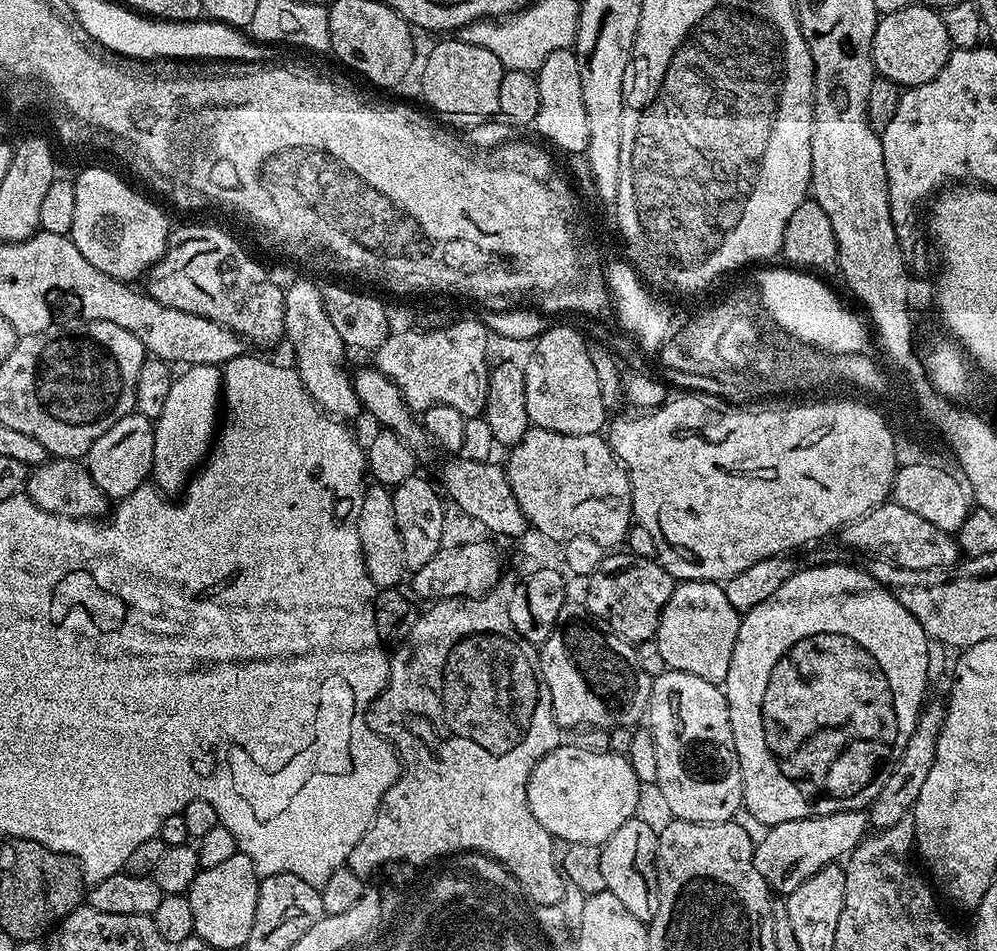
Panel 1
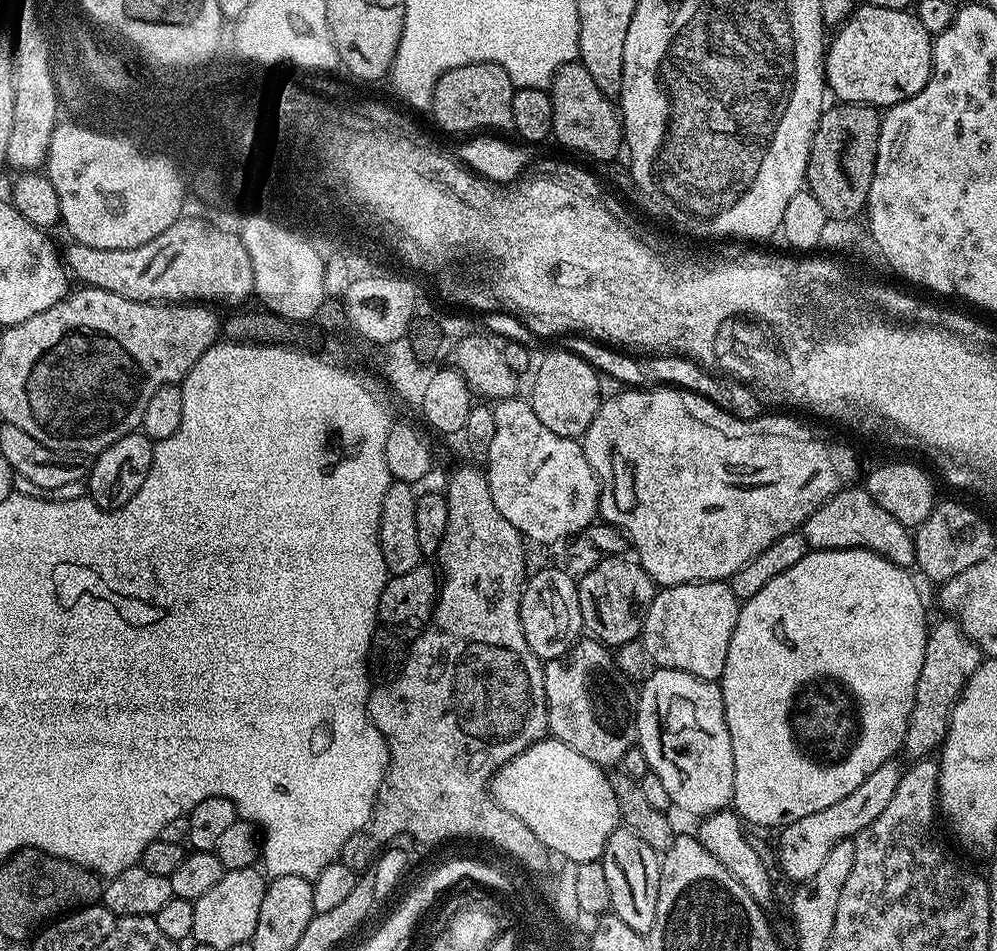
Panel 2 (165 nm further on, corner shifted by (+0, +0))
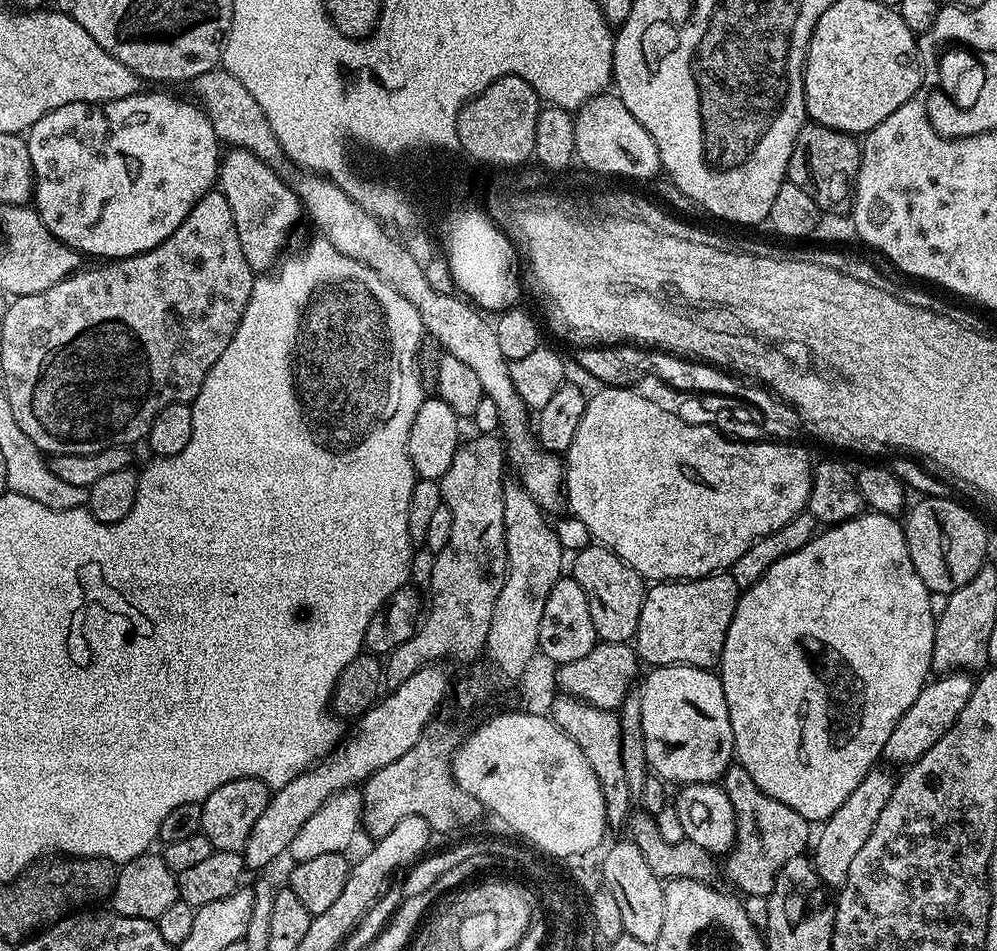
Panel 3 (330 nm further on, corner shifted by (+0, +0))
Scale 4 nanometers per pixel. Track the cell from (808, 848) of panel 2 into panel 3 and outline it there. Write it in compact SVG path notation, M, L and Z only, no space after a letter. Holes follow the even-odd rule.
M962 671L940 674L929 679L918 694L918 698L914 698L910 710L906 710L902 718L898 718L898 726L894 726L894 734L890 734L890 739L886 741L883 759L889 760L887 761L889 765L907 766L922 758L922 754L926 754L926 750L930 750L934 742L938 742L941 736L946 735L950 726L954 726L958 714L962 714L966 702L970 702L973 683L973 677Z

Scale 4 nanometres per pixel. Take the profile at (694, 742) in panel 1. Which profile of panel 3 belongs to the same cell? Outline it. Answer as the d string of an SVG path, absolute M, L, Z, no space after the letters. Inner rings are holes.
M665 664L653 667L649 672L652 673L638 689L649 769L669 785L711 784L719 781L734 760L734 730L730 726L730 710L726 710L726 694L722 690L719 675L706 668L685 664Z

